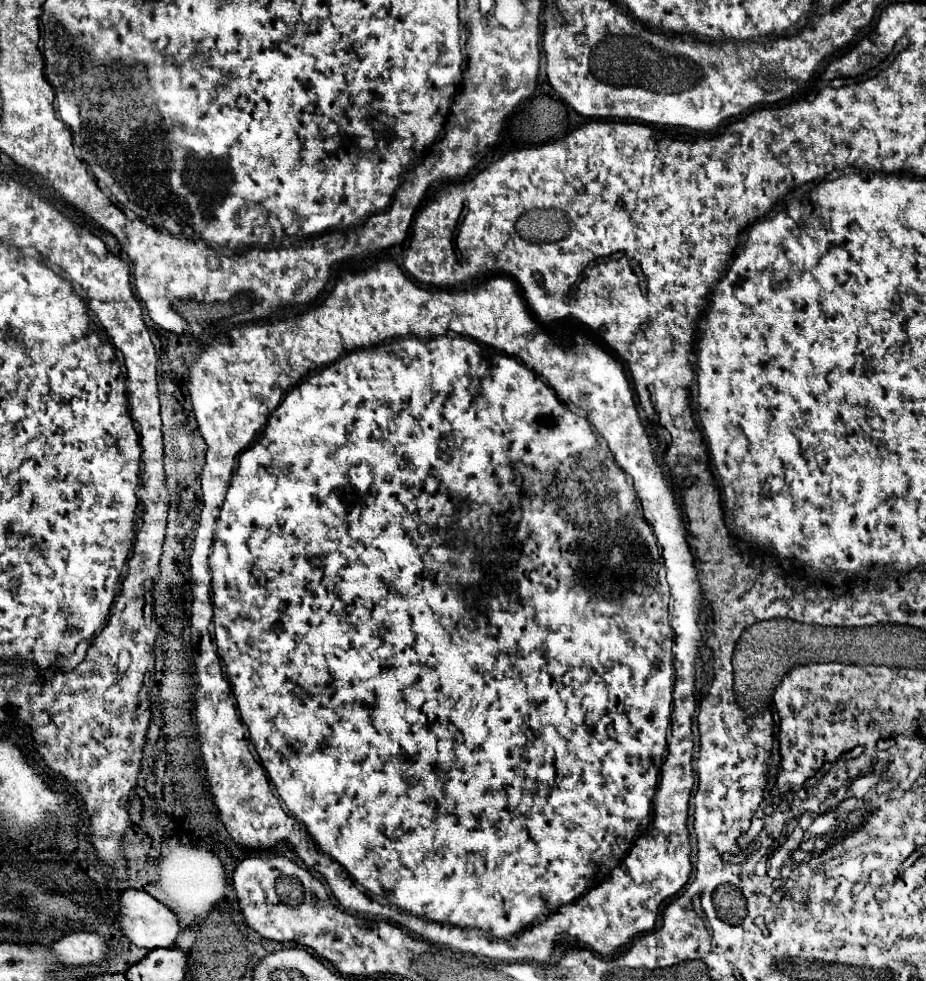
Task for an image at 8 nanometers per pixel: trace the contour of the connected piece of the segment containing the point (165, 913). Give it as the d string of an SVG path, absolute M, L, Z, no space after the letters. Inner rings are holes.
M124 890L120 896L120 928L130 938L130 942L148 950L172 948L182 930L178 916L166 904L140 890Z

